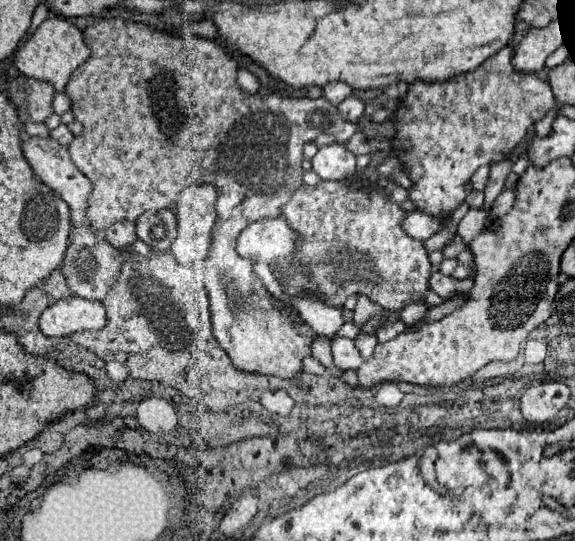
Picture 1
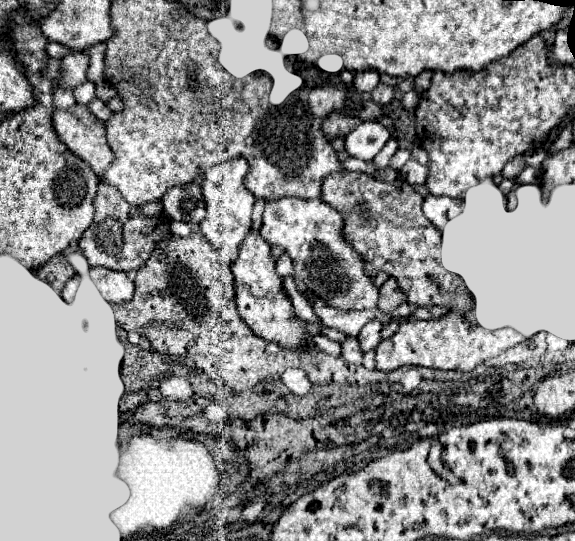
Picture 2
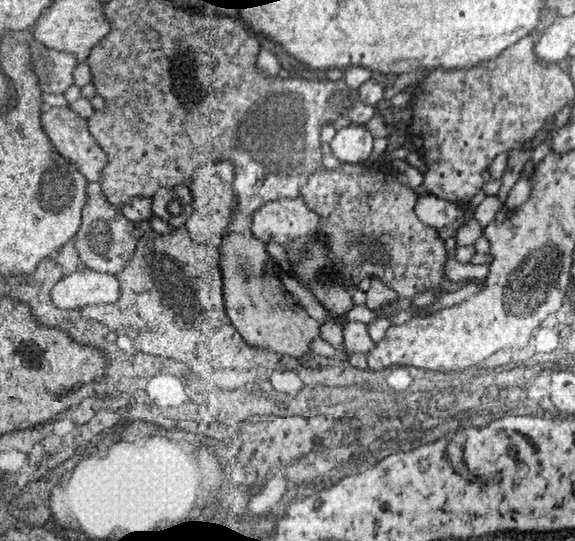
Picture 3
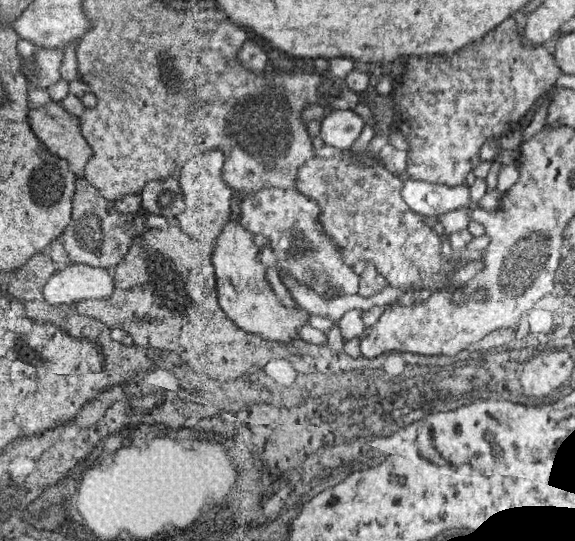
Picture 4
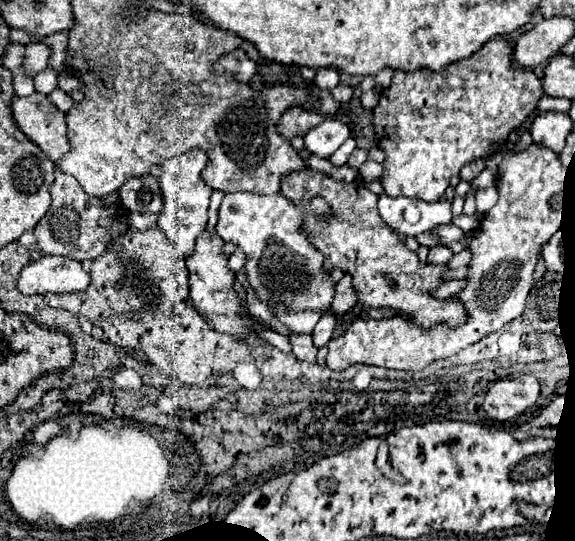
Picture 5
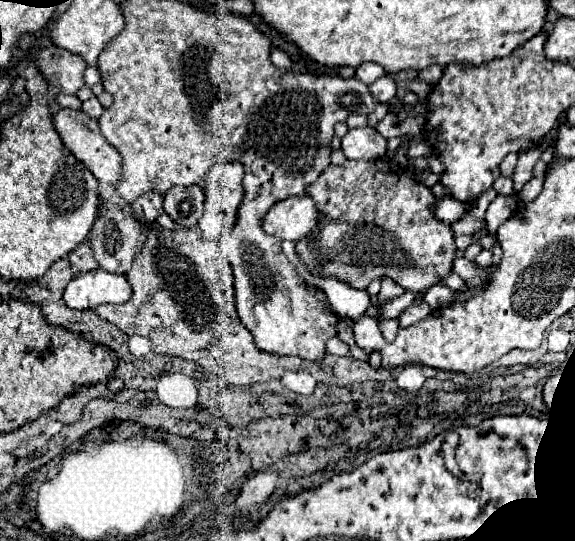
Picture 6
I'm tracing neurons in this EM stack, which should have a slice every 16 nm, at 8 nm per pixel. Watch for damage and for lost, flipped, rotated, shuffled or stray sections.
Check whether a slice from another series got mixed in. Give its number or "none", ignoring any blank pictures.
none

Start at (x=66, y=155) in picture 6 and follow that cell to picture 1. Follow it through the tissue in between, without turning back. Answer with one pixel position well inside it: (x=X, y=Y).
(x=6, y=232)

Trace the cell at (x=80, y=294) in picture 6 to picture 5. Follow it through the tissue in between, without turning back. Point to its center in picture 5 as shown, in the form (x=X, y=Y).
(x=48, y=275)

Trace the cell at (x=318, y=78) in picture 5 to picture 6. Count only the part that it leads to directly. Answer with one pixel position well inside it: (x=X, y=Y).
(x=368, y=73)

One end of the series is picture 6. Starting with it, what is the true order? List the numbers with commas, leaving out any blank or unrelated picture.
6, 1, 3, 4, 2, 5

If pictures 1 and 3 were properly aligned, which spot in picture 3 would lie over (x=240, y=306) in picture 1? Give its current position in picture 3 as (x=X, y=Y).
(x=253, y=284)

